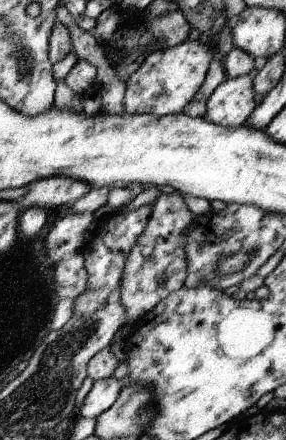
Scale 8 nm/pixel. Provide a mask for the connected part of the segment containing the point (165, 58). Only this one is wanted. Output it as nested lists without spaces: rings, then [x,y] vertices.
[[[199,40],[156,49],[145,56],[140,66],[127,78],[123,106],[126,113],[152,113],[158,116],[182,113],[184,107],[200,90],[212,62],[212,52]]]

